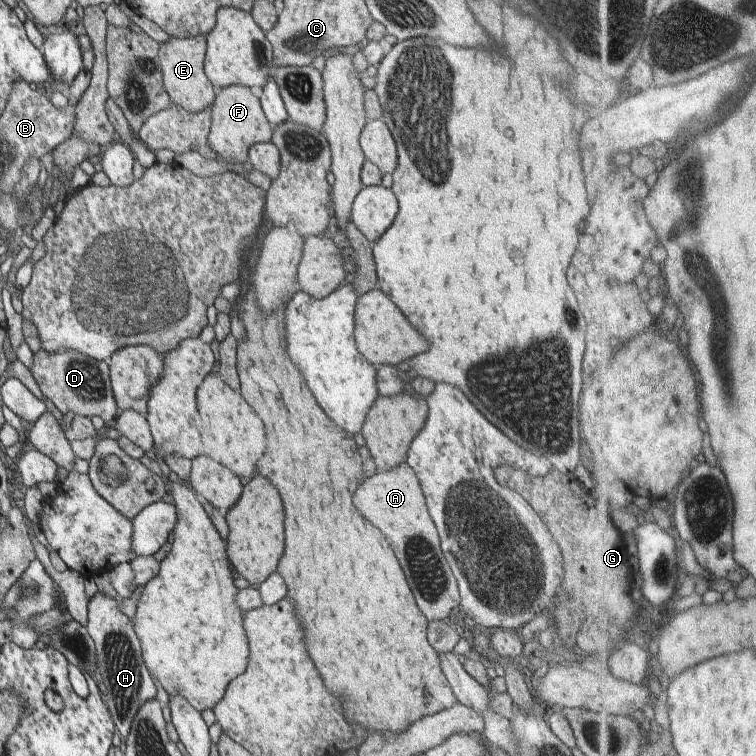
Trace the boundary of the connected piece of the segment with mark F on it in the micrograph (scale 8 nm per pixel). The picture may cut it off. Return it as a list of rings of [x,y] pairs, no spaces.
[[[230,85],[215,95],[208,146],[218,154],[218,159],[244,163],[249,160],[248,150],[252,145],[271,141],[273,128],[262,110],[257,91],[242,85]]]

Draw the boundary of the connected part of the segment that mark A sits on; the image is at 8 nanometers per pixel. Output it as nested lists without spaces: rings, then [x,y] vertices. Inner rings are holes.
[[[402,463],[394,470],[370,476],[358,486],[352,502],[358,512],[378,526],[386,536],[427,622],[449,621],[452,610],[460,604],[460,592],[445,556],[436,554],[436,544],[440,544],[438,532],[426,510],[426,498],[413,468],[408,463]],[[406,550],[410,550],[408,556]]]

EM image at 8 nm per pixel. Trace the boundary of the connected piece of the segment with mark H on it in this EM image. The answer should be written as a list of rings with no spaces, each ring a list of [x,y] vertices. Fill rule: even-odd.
[[[102,592],[96,594],[88,603],[88,624],[86,628],[96,644],[96,683],[102,700],[108,703],[112,722],[122,740],[128,738],[132,722],[144,702],[156,698],[156,686],[142,658],[140,640],[128,618],[119,608],[119,597],[112,598]]]

